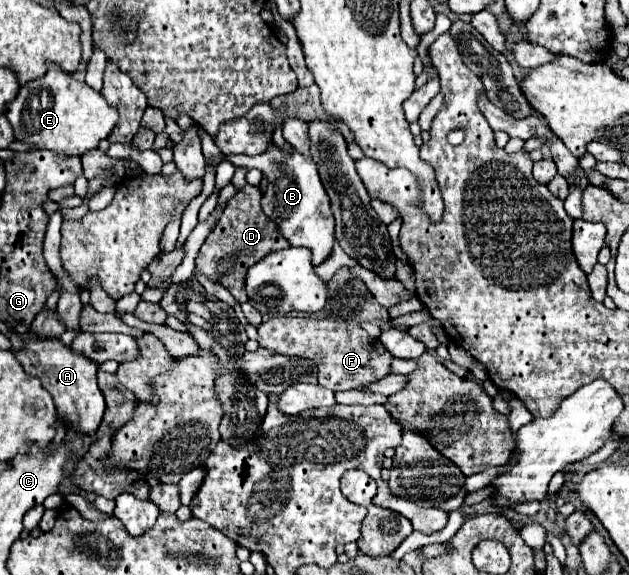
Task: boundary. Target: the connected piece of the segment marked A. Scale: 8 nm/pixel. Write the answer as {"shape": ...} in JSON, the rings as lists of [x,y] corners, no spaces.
{"shape":[[[28,332],[22,334],[26,340],[26,348],[16,352],[16,360],[22,364],[24,372],[28,376],[40,378],[42,386],[50,392],[56,404],[56,414],[58,418],[64,420],[64,424],[80,434],[96,434],[102,414],[104,414],[104,396],[96,384],[96,372],[98,364],[82,358],[80,354],[74,354],[68,346],[64,346],[60,340],[40,340],[32,338]]]}

